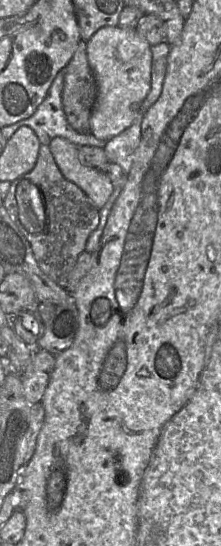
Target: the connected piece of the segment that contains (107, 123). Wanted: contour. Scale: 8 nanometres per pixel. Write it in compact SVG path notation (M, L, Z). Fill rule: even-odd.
M106 26L86 41L88 64L97 85L97 95L90 115L90 133L108 141L132 125L150 91L151 45L132 28Z

